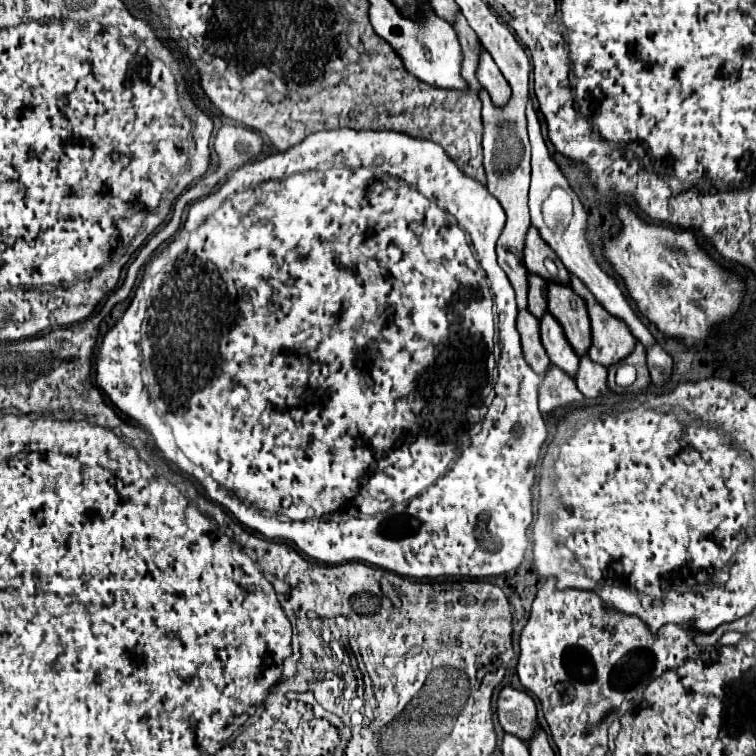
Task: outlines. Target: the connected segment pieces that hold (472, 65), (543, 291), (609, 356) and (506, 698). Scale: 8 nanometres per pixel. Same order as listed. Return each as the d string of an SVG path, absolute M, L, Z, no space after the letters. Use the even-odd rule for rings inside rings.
M457 10L457 18L453 22L453 28L459 36L459 44L461 44L461 50L463 50L463 60L461 60L461 76L467 80L467 84L475 90L481 90L481 86L477 84L477 78L475 78L475 68L477 68L477 62L479 62L479 38L475 36L475 32L471 30L471 26L467 24L463 12Z
M529 274L529 310L537 318L541 318L543 312L547 310L547 282L531 274Z
M571 276L571 288L585 300L589 310L593 332L591 348L587 352L589 358L601 366L611 366L629 356L635 346L635 338L631 336L631 332L627 332L627 326L619 324L615 316L607 316L607 312L603 312L603 308L595 304L595 296L591 296L591 292L587 292L587 288L583 288L583 284L575 280L575 276Z
M503 688L497 698L497 718L505 732L519 736L527 742L531 738L537 724L537 710L533 698L525 690Z

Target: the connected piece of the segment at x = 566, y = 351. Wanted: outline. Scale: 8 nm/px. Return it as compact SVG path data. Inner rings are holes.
M545 312L539 324L541 324L541 342L549 354L551 364L563 368L563 372L567 372L569 376L575 376L579 366L579 356L563 336L561 324L549 312Z

